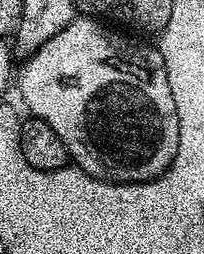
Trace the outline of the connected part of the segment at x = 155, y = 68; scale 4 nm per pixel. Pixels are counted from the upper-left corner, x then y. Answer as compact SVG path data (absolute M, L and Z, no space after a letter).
M77 16L72 19L72 23L62 32L55 34L49 42L45 42L38 50L31 55L32 58L24 66L24 71L19 71L20 94L24 97L24 102L29 106L31 113L37 118L41 118L62 140L62 144L68 150L68 157L80 169L87 174L92 174L95 178L103 178L110 182L146 182L150 178L155 178L157 174L163 174L164 170L172 162L178 148L178 128L180 121L174 108L174 96L170 92L170 84L166 76L167 65L159 49L155 45L143 46L140 42L131 42L124 34L119 34L116 30L107 30L103 26L103 21L92 16Z

